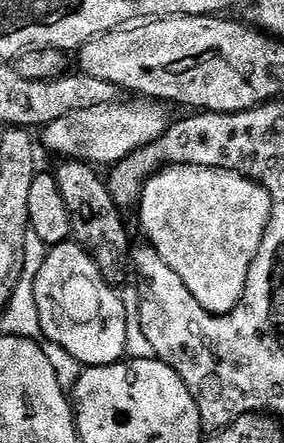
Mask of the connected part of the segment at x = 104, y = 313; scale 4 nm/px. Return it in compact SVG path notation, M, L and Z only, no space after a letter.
M75 241L55 244L47 252L45 264L39 270L34 297L37 298L40 332L47 342L62 345L70 357L74 357L84 367L105 367L111 363L121 362L126 349L126 309L121 292L105 281L98 273L98 265Z

